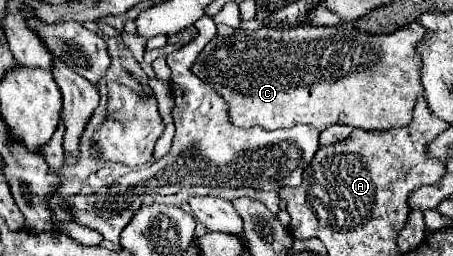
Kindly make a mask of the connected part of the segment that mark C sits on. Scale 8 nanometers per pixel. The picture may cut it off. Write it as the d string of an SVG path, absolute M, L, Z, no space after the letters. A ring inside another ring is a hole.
M411 22L393 34L387 36L371 36L365 32L355 30L351 24L347 26L295 26L295 28L259 28L259 30L235 30L231 36L215 36L197 56L195 64L191 66L191 72L209 84L223 100L227 100L227 114L229 122L237 128L251 128L251 126L261 126L265 130L277 130L277 128L293 128L297 124L307 124L315 126L317 130L325 130L331 124L349 124L353 128L363 128L363 130L389 130L397 126L405 126L411 120L413 106L417 102L417 96L421 96L421 84L419 84L419 70L421 70L421 60L419 54L415 52L417 40L423 38L423 26L419 22Z

